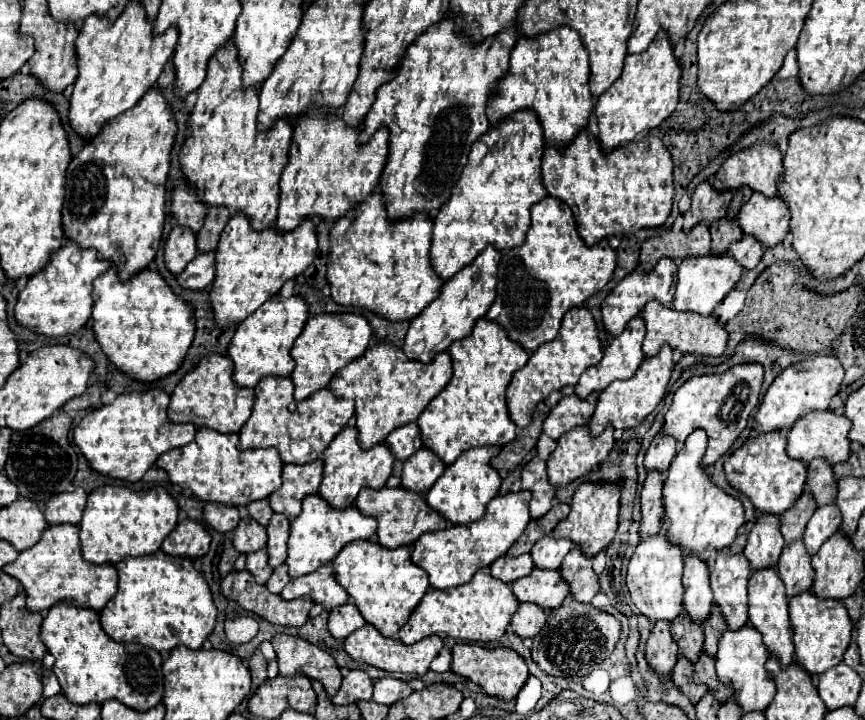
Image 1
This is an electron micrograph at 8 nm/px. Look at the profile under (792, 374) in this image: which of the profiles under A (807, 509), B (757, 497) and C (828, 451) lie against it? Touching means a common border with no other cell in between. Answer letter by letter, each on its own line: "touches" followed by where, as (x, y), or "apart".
A: apart
B: touches (767, 431)
C: touches (807, 413)

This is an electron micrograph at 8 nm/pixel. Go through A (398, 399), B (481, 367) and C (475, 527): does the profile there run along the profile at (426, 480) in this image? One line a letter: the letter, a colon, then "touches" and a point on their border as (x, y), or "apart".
A: apart
B: touches (436, 454)
C: apart

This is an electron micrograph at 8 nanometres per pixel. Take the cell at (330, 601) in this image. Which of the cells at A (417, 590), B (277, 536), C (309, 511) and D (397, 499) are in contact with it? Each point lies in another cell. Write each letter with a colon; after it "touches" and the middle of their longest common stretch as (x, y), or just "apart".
A: touches (340, 582)
B: apart
C: touches (311, 571)
D: apart

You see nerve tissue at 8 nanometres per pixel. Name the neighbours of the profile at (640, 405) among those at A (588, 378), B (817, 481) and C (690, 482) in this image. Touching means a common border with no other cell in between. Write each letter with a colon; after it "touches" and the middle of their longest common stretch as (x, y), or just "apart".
A: touches (623, 378)
B: apart
C: apart

